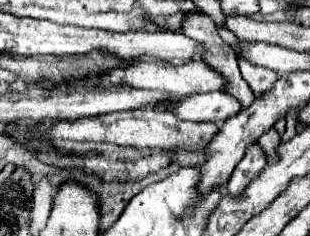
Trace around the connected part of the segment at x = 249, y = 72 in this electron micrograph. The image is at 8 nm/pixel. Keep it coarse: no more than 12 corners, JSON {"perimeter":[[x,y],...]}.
{"perimeter":[[236,53],[243,80],[255,98],[279,76],[273,70],[244,60]]}

